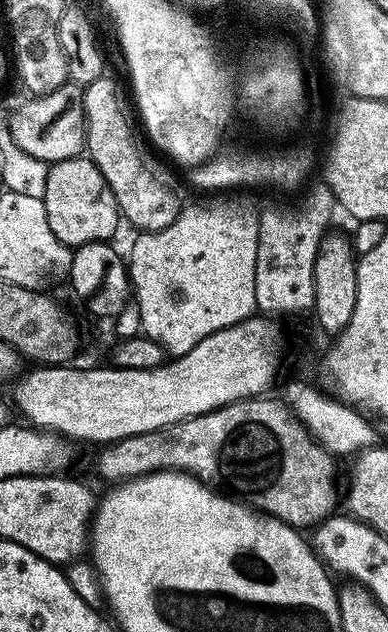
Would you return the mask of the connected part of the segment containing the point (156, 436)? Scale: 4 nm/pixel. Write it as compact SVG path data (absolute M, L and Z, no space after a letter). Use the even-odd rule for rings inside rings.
M270 397L243 398L241 402L233 402L222 406L219 410L213 410L159 430L111 442L98 458L98 474L102 478L107 478L110 484L117 484L129 482L130 479L139 478L145 474L154 474L157 470L181 470L194 475L211 487L221 488L227 495L245 502L247 506L263 514L271 514L274 518L288 523L289 526L317 527L318 523L331 517L340 506L338 466L334 463L337 462L335 455L328 453L310 435L306 425L292 413L285 401L278 399L277 402Z

